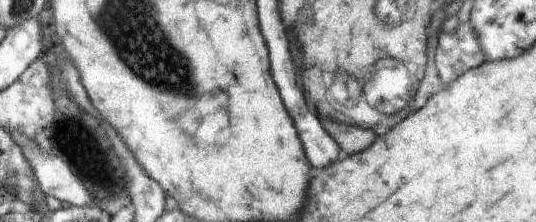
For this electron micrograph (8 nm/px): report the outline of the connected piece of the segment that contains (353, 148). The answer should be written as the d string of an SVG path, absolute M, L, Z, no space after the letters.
M334 120L321 121L324 130L336 140L342 150L343 155L356 154L366 150L368 146L374 144L377 135L373 129L363 129L358 125L347 125L334 122Z

